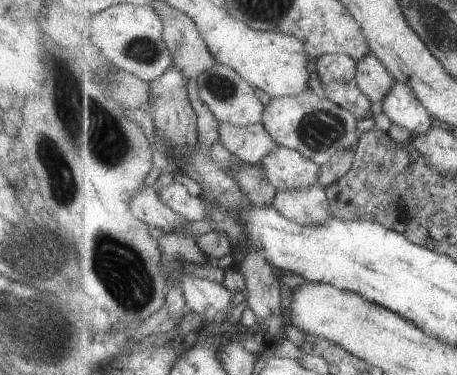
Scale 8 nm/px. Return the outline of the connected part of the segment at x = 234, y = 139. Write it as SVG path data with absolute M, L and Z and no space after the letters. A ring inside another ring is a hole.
M263 123L249 127L226 125L217 127L219 143L239 160L259 164L279 147Z

